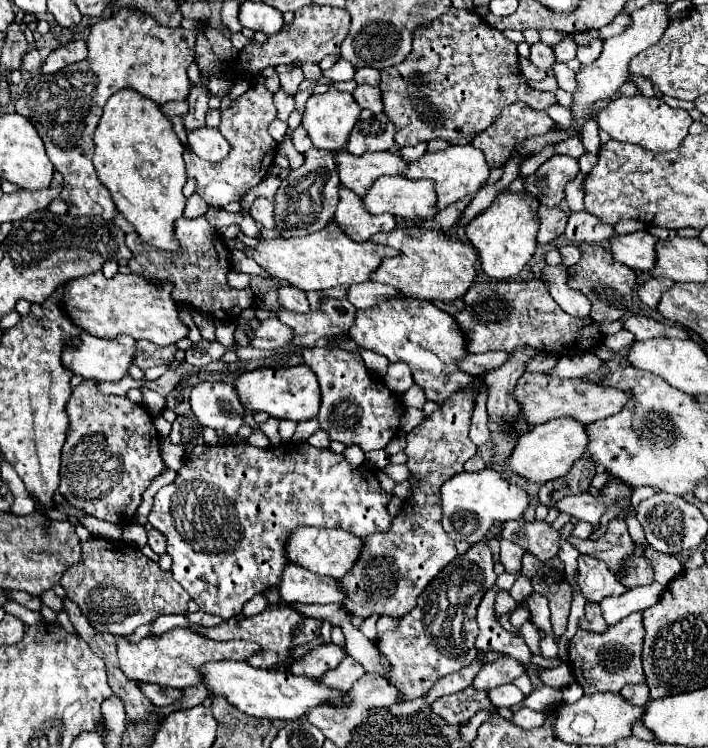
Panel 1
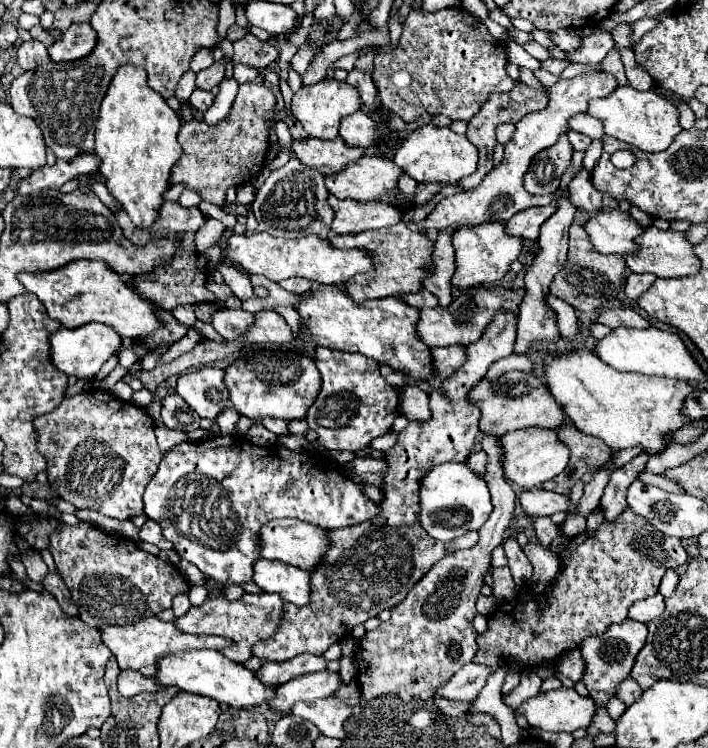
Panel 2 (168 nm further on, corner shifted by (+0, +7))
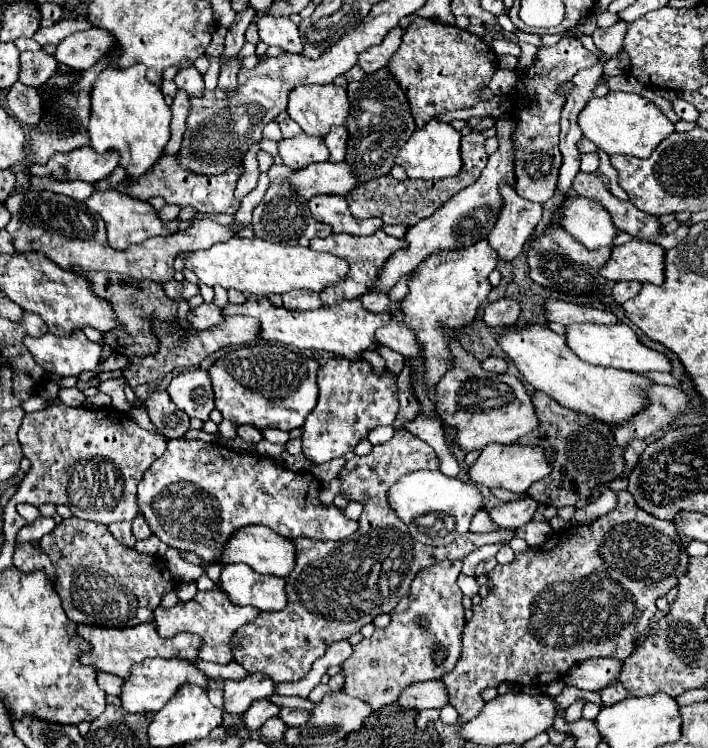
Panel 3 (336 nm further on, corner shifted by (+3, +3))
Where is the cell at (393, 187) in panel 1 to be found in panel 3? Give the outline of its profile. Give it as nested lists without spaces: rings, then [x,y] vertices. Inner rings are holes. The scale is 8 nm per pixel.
[[[344,162],[308,164],[306,168],[294,170],[288,176],[288,184],[298,196],[306,200],[318,194],[346,196],[352,188],[358,186],[356,180],[352,180],[352,172],[348,172],[348,164]]]

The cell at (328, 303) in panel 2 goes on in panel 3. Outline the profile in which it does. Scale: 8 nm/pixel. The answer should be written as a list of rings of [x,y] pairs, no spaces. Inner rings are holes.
[[[260,298],[258,302],[246,300],[244,304],[228,304],[222,308],[222,316],[244,314],[252,316],[260,322],[258,338],[266,342],[280,342],[290,344],[296,348],[310,348],[310,350],[324,350],[330,354],[344,356],[348,360],[360,360],[364,350],[376,350],[378,344],[374,340],[376,328],[388,324],[390,314],[374,314],[362,308],[358,300],[338,300],[332,306],[322,306],[318,310],[308,312],[288,312],[284,308],[276,308],[268,304],[268,298]]]

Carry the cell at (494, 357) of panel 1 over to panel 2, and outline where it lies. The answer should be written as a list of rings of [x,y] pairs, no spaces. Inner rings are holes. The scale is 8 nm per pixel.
[[[447,346],[447,348],[431,348],[433,354],[433,366],[435,366],[435,378],[429,382],[433,388],[439,386],[439,382],[443,382],[451,372],[455,372],[455,368],[459,368],[465,358],[467,358],[467,350],[465,346]]]

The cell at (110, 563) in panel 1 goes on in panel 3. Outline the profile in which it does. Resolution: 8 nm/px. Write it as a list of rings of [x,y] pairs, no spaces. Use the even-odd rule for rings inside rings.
[[[72,516],[62,520],[52,534],[44,536],[40,548],[56,568],[54,588],[62,600],[66,616],[76,624],[128,628],[152,622],[154,608],[160,604],[162,596],[174,588],[162,556],[144,554],[116,542],[104,524]]]

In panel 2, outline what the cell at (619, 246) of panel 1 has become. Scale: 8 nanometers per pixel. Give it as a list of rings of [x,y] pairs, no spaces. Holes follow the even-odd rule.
[[[619,210],[599,212],[585,224],[587,234],[595,250],[603,254],[633,254],[639,250],[635,238],[643,234],[643,228],[631,220],[631,214],[623,214]]]

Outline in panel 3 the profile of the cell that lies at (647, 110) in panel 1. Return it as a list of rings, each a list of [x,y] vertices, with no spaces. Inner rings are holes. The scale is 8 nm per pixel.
[[[608,92],[604,98],[592,96],[578,116],[578,126],[582,134],[608,156],[628,154],[638,158],[648,158],[652,150],[674,132],[674,124],[650,100],[628,92]]]

